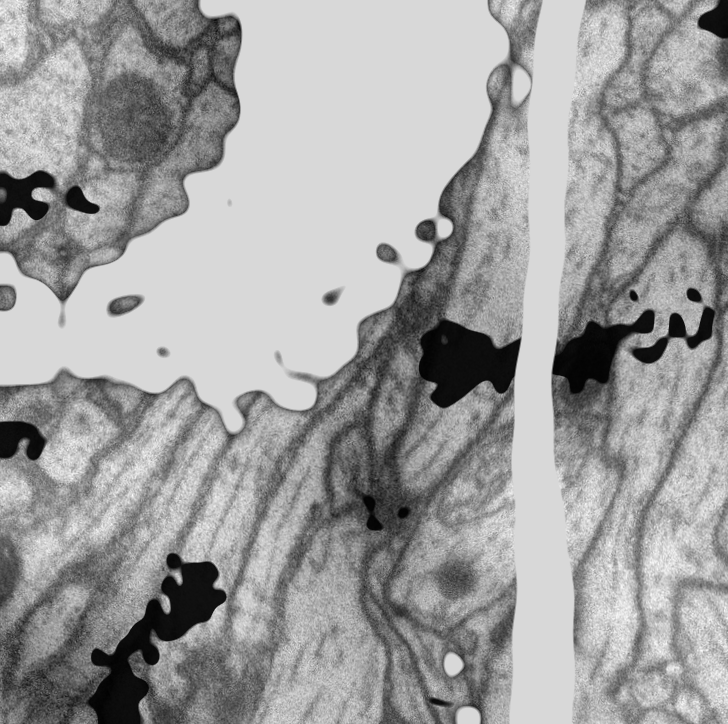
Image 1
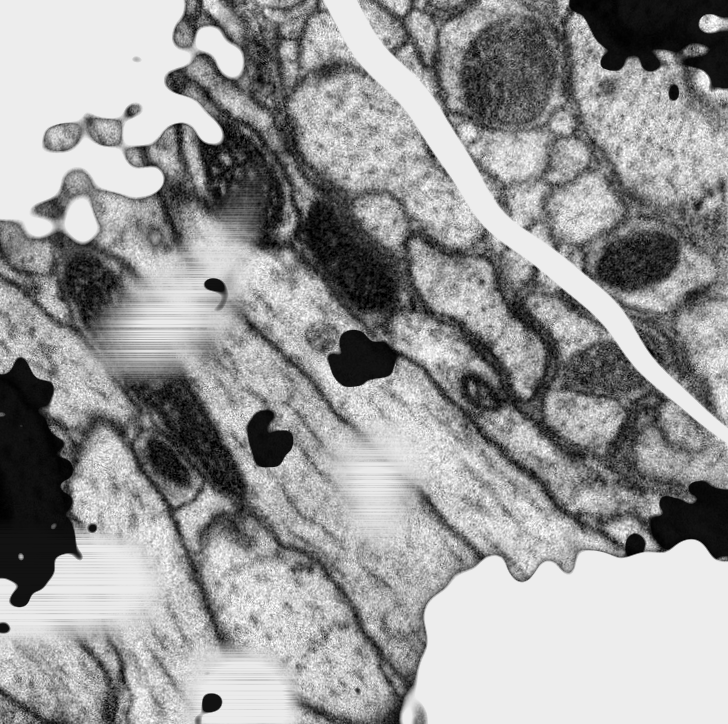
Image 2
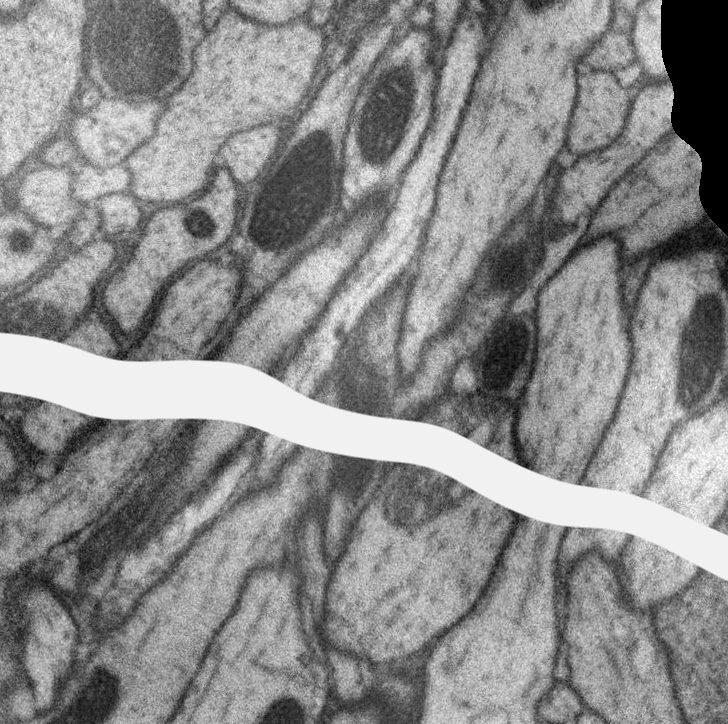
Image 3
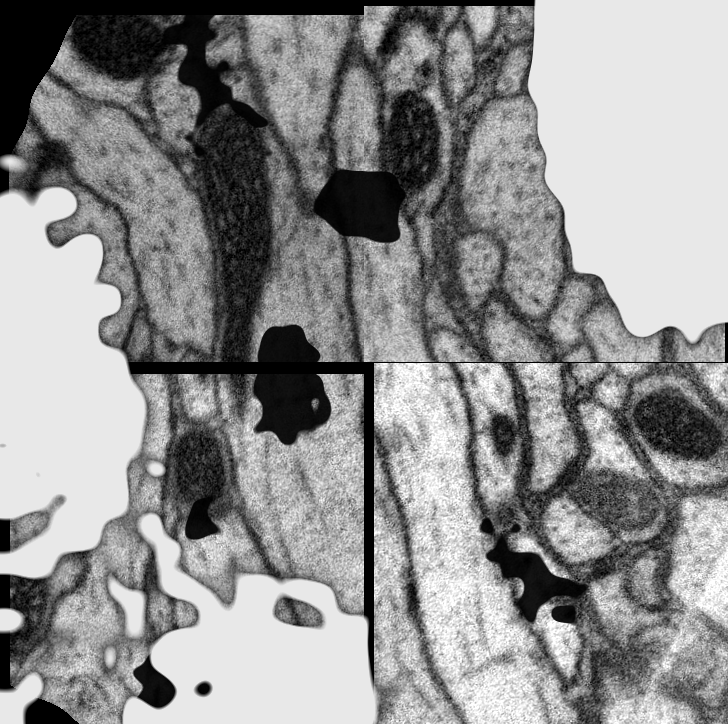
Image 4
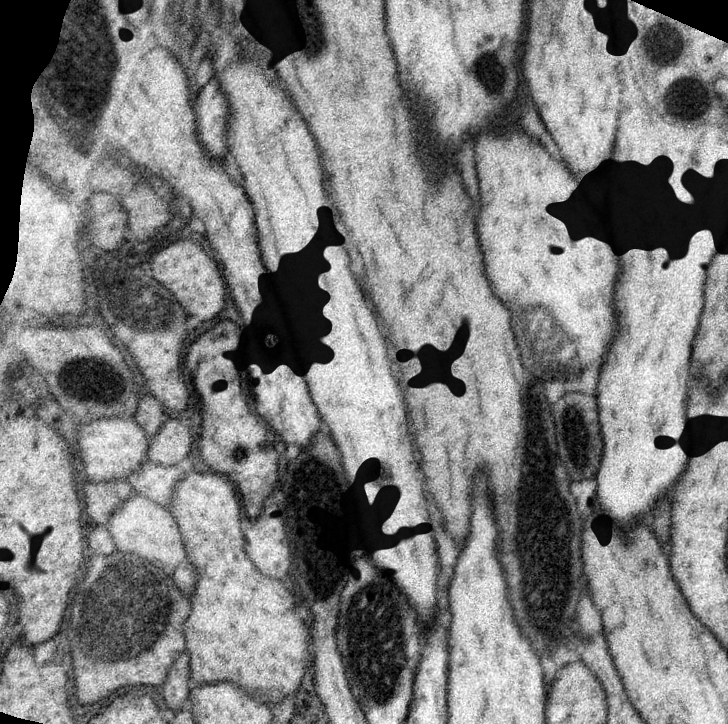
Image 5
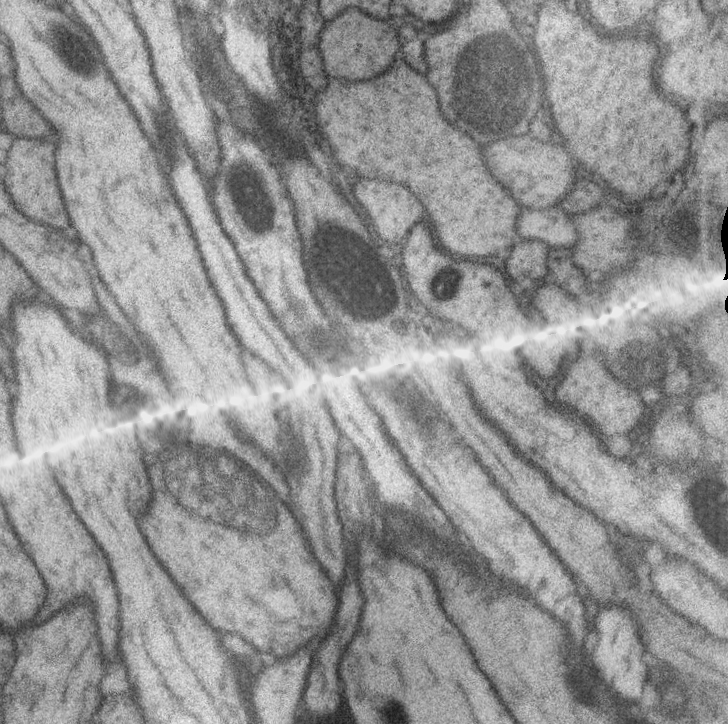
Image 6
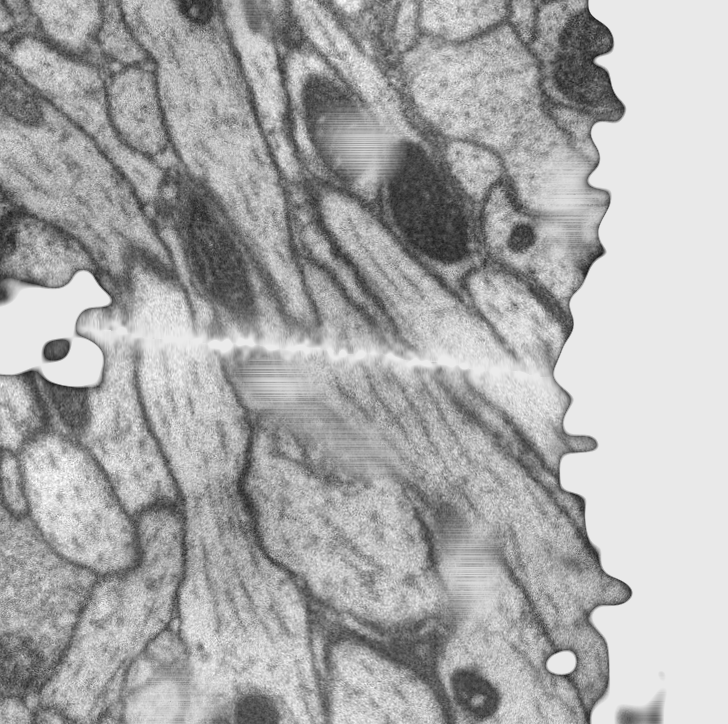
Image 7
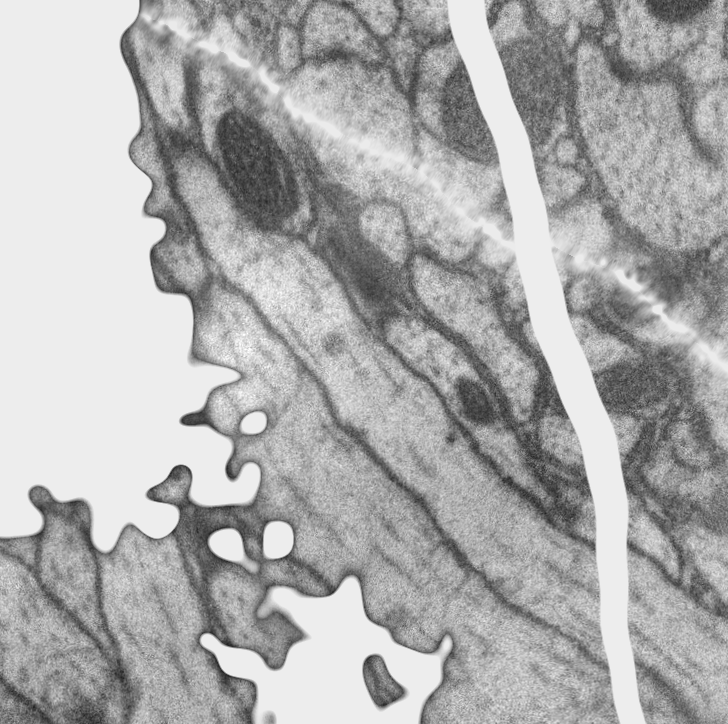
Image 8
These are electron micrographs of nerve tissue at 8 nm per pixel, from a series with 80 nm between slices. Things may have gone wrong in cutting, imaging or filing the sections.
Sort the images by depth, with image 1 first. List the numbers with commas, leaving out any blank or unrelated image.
1, 6, 3, 7, 5, 2, 8, 4

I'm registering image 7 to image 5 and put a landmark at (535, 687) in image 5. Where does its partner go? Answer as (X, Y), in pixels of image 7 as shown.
(178, 124)

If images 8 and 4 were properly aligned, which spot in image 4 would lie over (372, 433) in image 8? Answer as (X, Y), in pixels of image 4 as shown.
(390, 427)

